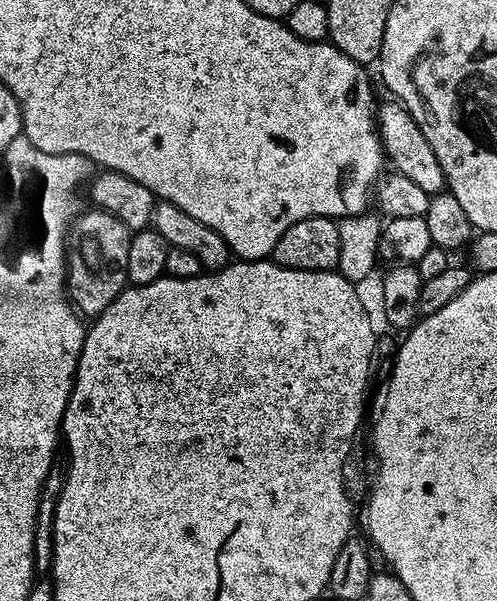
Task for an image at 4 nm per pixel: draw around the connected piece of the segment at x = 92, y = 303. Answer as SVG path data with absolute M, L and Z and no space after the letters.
M99 207L90 209L89 213L81 212L68 226L66 234L66 288L73 306L85 318L95 319L106 311L106 307L110 307L110 303L114 303L117 295L123 293L129 284L126 259L130 252L132 233L123 225L122 219L108 213L107 210Z

